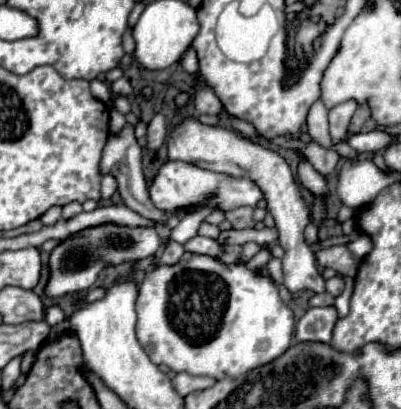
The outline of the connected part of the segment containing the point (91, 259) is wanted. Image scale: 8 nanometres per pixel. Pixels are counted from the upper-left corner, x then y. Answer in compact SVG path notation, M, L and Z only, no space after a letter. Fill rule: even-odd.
M101 224L93 228L83 228L65 240L61 240L49 254L49 280L45 286L47 298L61 298L65 294L77 294L89 290L101 270L107 266L119 266L125 262L137 262L149 258L159 248L159 236L151 226L119 226Z

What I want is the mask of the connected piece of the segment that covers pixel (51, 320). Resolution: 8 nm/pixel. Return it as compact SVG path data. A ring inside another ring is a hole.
M52 305L47 308L44 314L44 320L49 324L50 327L61 323L61 320L65 320L65 314L60 306Z

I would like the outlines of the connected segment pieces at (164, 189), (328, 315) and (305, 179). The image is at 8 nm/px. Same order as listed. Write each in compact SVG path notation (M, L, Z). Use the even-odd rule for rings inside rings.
M169 160L159 168L149 186L149 196L155 208L177 216L187 214L191 208L217 208L221 212L229 212L241 206L255 208L263 200L263 194L257 188L257 184L247 178L231 178L227 174L215 174L179 160Z
M323 306L323 308L309 308L305 316L297 324L297 340L317 340L317 342L331 342L331 334L335 328L335 322L339 320L335 306Z
M301 160L299 168L297 168L297 176L303 184L303 188L307 188L315 198L325 198L329 194L327 188L327 180L321 172L317 172L309 160Z

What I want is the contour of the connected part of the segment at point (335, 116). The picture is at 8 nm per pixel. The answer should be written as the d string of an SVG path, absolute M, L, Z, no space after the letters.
M349 100L349 102L343 102L343 104L329 110L329 128L331 128L333 144L339 144L345 138L347 128L349 128L349 120L351 120L355 108L357 108L357 104L353 100Z

